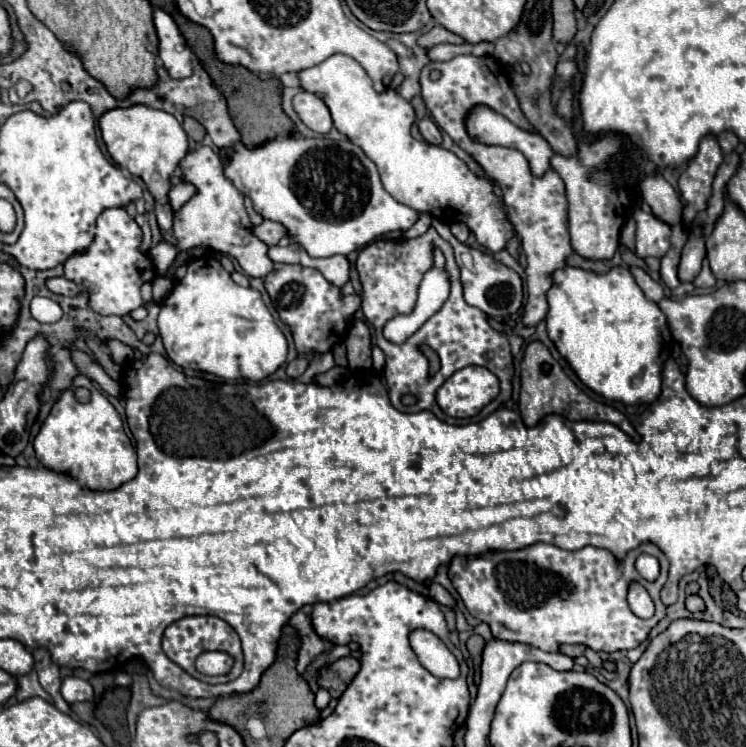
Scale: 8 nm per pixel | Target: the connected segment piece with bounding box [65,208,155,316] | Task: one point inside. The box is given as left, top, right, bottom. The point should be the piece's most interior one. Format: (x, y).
(117, 239)

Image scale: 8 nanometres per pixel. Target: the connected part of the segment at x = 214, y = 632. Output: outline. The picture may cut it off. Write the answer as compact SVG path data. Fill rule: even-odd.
M187 616L187 618L173 622L163 634L163 652L169 656L169 660L181 664L185 672L189 672L191 676L195 676L195 678L207 684L222 684L235 680L243 670L243 652L241 652L239 636L227 622L223 622L217 616ZM205 650L223 650L223 652L231 654L235 658L231 672L225 674L225 676L203 676L203 674L199 674L197 668L195 668L195 660Z

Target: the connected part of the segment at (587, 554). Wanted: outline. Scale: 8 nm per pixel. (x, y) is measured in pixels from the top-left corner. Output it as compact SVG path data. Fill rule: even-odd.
M539 542L515 552L493 550L479 556L455 556L449 562L449 580L471 616L489 624L495 640L521 642L545 652L557 652L561 644L583 644L595 652L611 654L637 648L667 616L667 606L659 596L667 580L667 568L665 554L651 542L629 550L623 564L617 564L605 548L585 546L569 552ZM643 552L657 556L661 562L661 576L655 582L643 580L635 570L635 558ZM631 582L639 582L653 598L653 618L641 620L627 606Z

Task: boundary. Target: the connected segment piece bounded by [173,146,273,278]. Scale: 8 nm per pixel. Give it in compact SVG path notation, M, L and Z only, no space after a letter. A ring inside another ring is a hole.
M199 146L181 160L183 178L197 186L197 194L175 212L173 236L179 250L189 250L195 246L205 246L215 252L235 258L243 274L251 278L265 278L273 270L273 262L267 256L267 246L253 236L251 220L243 206L243 196L233 188L233 184L223 174L221 158L207 146Z

